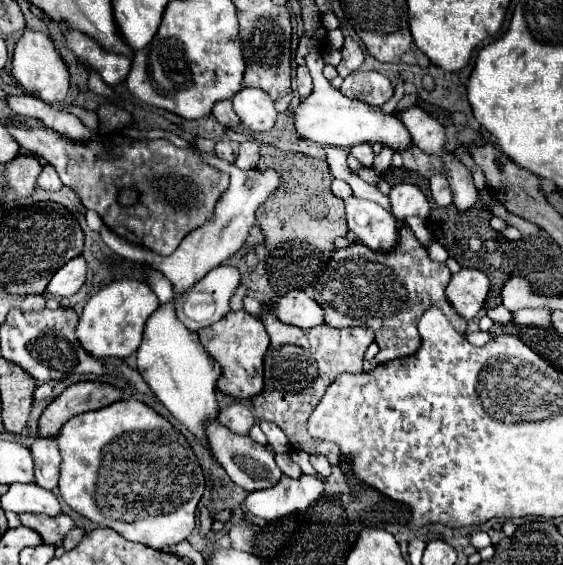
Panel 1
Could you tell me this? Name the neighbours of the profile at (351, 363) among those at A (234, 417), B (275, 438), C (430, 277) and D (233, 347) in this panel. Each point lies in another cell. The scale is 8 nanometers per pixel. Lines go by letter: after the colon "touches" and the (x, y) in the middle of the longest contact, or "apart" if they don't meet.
A: touches (252, 411)
B: touches (280, 428)
C: touches (369, 327)
D: touches (263, 359)

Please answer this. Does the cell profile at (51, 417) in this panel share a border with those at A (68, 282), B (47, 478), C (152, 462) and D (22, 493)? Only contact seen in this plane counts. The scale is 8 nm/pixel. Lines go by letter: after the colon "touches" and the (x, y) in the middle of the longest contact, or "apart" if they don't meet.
A: apart
B: touches (46, 436)
C: touches (87, 411)
D: apart

